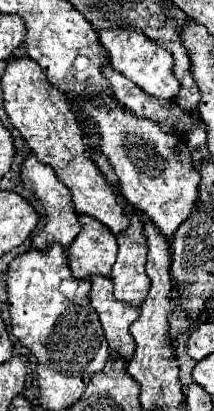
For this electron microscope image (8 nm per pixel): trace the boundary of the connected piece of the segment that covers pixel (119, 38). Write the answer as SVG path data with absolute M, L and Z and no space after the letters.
M128 27L128 29L106 29L98 31L100 43L104 49L110 51L110 65L112 69L120 71L124 77L134 81L142 91L158 97L158 99L174 99L178 95L180 83L172 71L174 67L174 57L170 51L164 47L156 45L150 41L138 27Z

